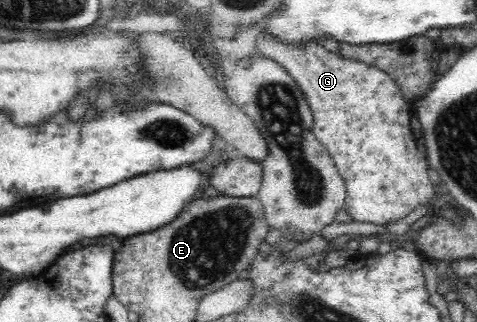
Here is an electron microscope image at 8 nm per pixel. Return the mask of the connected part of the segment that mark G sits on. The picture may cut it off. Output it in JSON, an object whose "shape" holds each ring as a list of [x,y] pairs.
{"shape":[[[257,32],[255,54],[274,60],[289,75],[295,76],[295,80],[299,80],[299,91],[306,97],[313,115],[312,131],[328,151],[329,157],[334,160],[346,183],[344,211],[354,222],[389,226],[391,222],[407,218],[419,205],[428,207],[431,204],[435,190],[427,175],[422,125],[412,111],[410,101],[403,96],[399,85],[386,72],[376,66],[345,58],[323,46],[315,48],[315,44],[311,44],[311,48],[303,48],[303,52],[295,52],[295,47],[290,46],[290,42],[275,39],[275,36],[266,32]]]}

